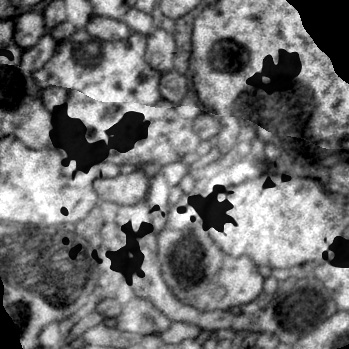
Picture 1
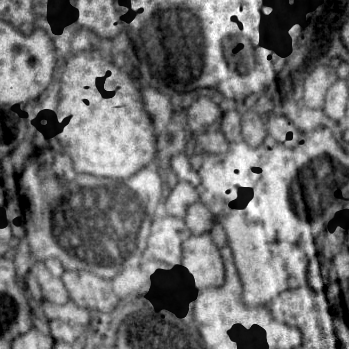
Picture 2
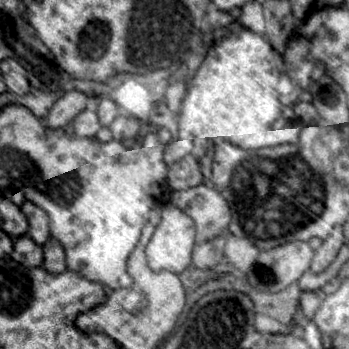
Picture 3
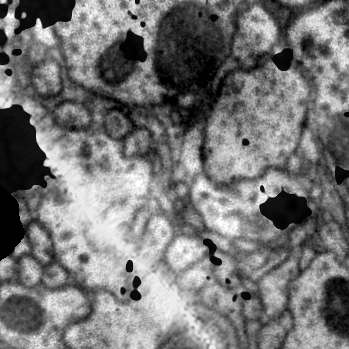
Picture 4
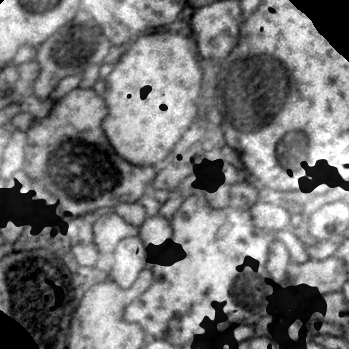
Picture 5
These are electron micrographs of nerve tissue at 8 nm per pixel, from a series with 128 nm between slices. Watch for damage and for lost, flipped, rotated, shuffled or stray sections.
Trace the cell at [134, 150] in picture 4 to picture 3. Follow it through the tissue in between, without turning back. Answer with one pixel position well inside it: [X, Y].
[123, 128]

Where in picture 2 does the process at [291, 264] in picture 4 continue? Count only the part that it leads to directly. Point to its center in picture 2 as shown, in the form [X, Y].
[95, 294]

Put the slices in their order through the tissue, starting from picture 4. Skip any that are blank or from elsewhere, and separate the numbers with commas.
4, 1, 5, 2, 3

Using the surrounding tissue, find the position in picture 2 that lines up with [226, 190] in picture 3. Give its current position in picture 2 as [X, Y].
[148, 214]

